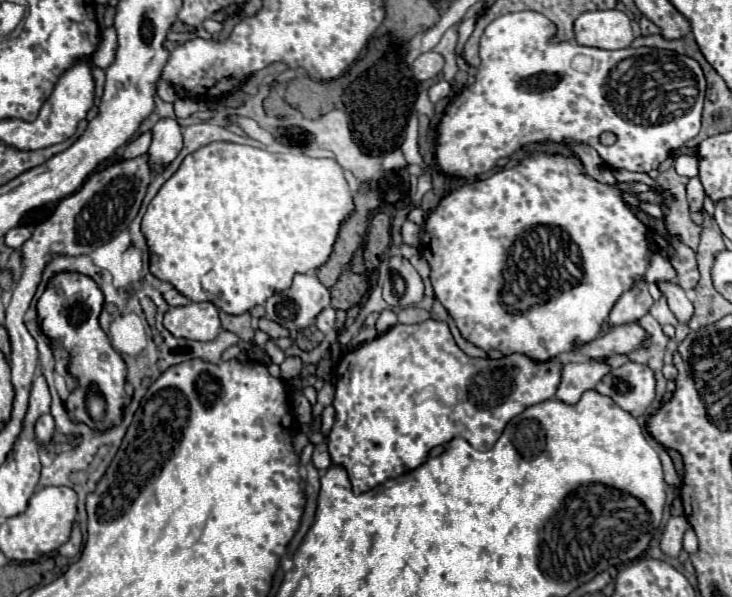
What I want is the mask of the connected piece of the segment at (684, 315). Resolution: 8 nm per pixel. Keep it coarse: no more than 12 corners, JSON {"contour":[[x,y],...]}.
{"contour":[[660,282],[672,314],[682,324],[694,316],[694,306],[676,282]]}

